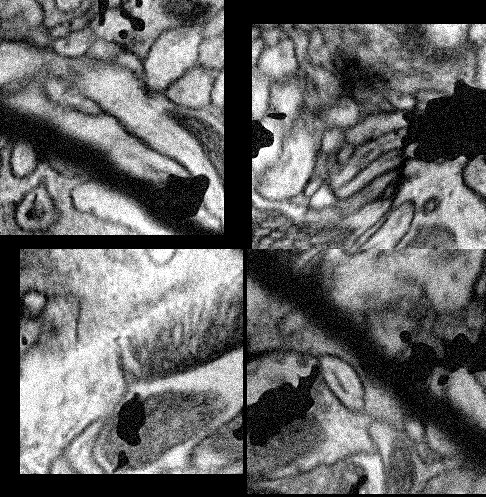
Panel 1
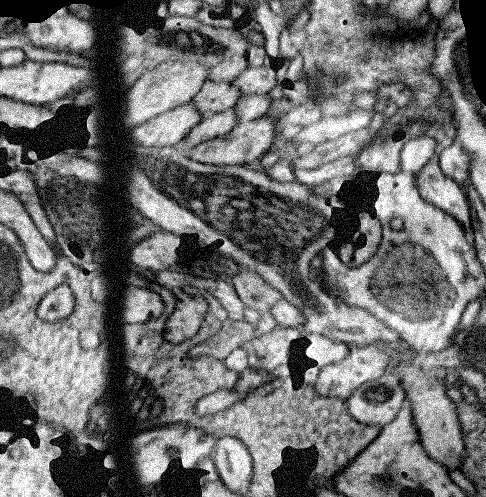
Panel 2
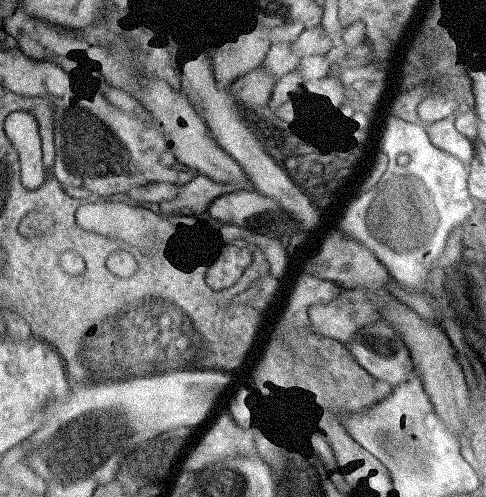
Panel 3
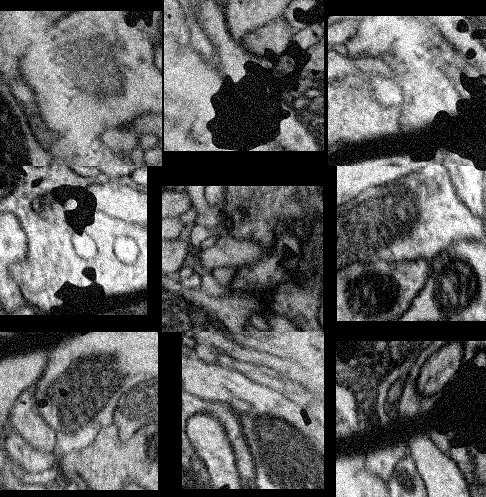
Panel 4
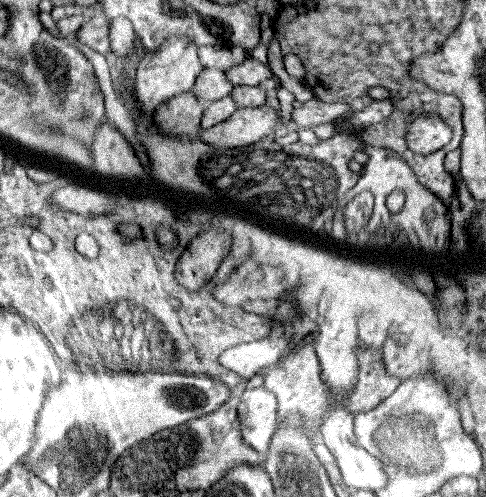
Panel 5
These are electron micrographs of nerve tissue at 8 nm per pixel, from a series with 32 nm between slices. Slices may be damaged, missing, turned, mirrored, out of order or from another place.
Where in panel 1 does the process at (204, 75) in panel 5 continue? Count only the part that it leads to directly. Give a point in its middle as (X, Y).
(213, 53)

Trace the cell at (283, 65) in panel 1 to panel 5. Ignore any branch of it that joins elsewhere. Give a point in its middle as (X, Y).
(249, 75)

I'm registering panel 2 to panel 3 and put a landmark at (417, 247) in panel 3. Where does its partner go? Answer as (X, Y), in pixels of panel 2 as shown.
(432, 318)

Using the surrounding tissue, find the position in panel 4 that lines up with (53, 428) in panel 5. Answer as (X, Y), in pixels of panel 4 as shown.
(58, 360)

